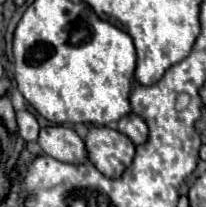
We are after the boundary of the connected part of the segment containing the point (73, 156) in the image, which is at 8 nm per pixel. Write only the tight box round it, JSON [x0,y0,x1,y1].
[38,125,88,165]

